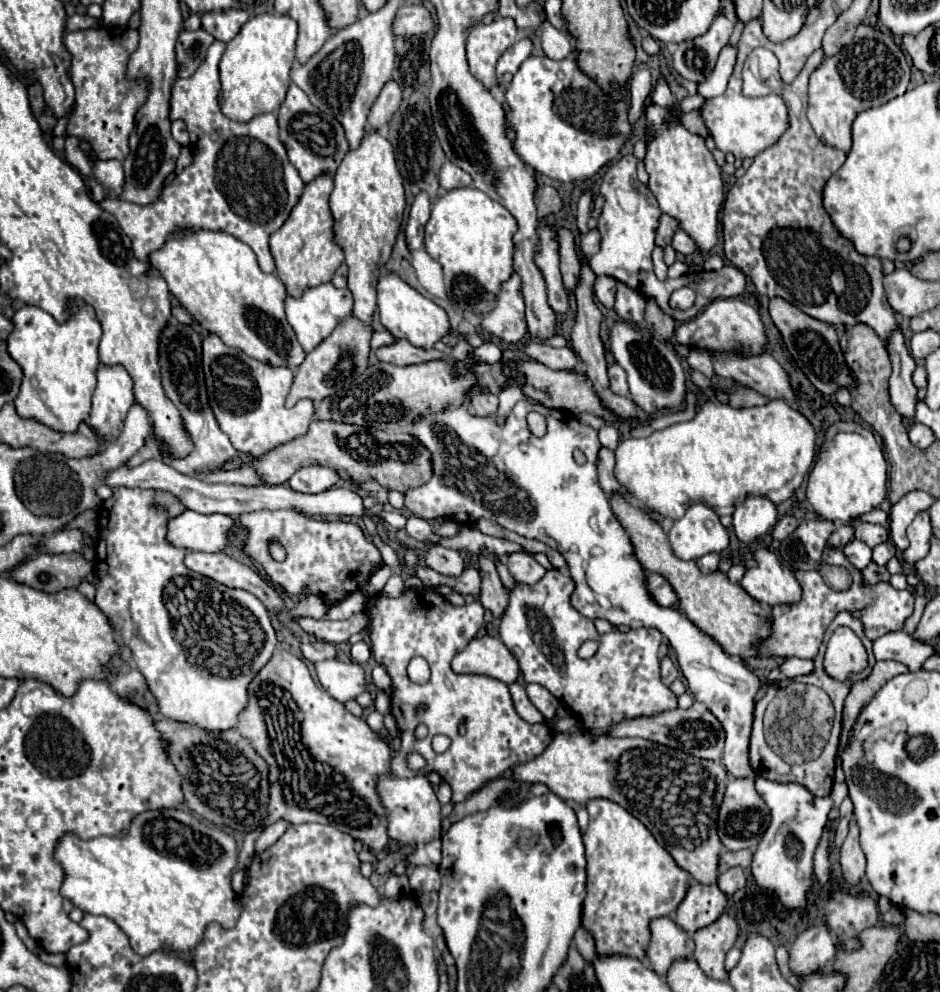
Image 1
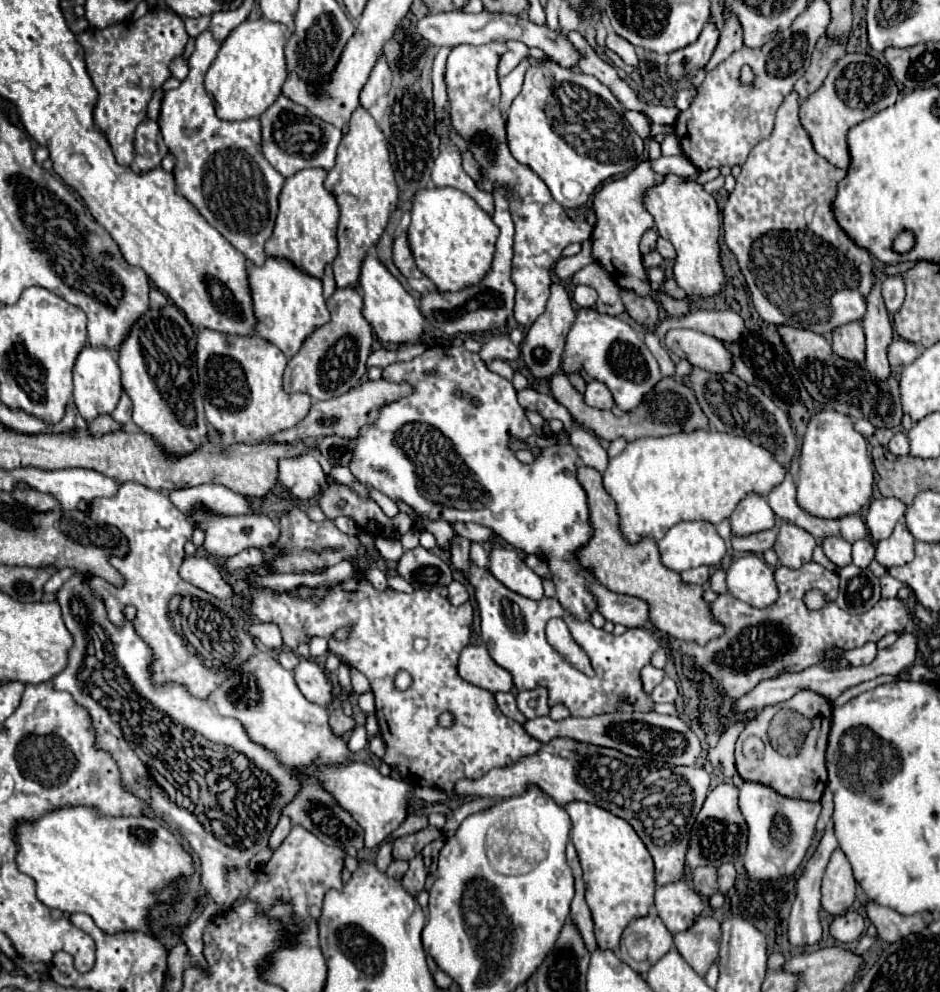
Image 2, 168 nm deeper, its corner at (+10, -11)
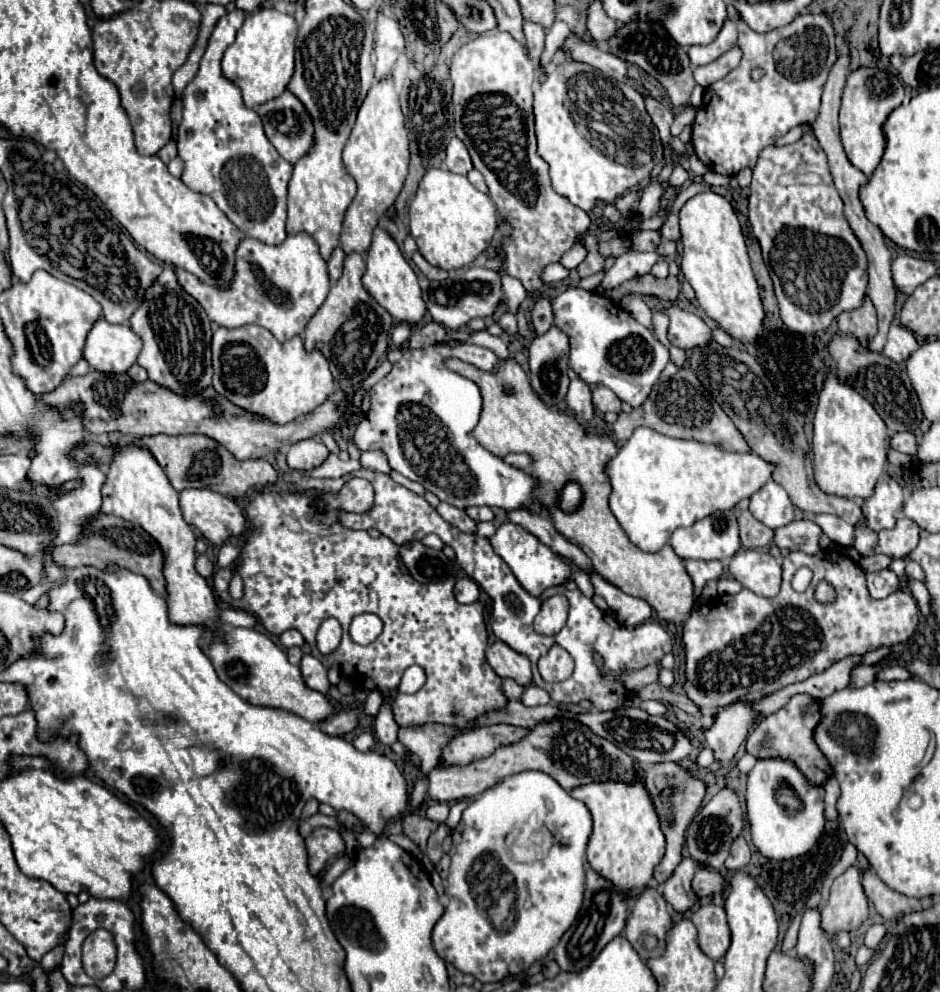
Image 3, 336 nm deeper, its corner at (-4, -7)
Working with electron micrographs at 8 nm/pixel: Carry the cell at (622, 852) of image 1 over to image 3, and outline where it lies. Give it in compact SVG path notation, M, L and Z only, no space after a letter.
M643 781L635 785L625 783L589 783L575 787L571 795L585 803L593 817L593 833L587 845L587 859L603 879L611 879L615 887L631 891L627 901L633 901L639 891L645 891L653 881L655 867L665 855L665 837L659 829L659 817L653 811L649 793Z

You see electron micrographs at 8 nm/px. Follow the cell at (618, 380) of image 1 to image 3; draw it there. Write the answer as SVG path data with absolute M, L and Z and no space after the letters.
M603 385L593 387L593 405L603 413L607 413L607 411L619 413L621 411L621 399L609 387L603 387Z

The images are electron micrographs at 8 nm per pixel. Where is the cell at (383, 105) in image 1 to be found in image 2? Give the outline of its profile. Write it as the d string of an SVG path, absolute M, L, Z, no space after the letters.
M381 55L375 63L375 67L371 69L369 73L369 79L361 91L361 105L365 109L369 109L379 95L387 93L391 89L391 79L393 79L393 73L391 73L391 67L385 59L385 55Z

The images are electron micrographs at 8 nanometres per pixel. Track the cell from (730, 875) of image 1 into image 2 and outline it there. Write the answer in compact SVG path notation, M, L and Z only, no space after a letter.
M733 863L721 865L717 869L717 875L719 875L719 891L721 893L729 891L733 887L733 883L735 883L735 867L733 867Z

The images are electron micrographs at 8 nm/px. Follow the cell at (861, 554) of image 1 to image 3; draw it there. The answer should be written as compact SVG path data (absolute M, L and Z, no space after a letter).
M817 515L815 523L823 529L823 533L841 547L851 547L851 539L855 539L855 527L839 519L837 515Z

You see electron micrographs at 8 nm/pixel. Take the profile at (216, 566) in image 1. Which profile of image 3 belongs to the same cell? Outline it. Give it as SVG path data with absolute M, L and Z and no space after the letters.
M197 555L195 569L199 571L199 575L203 575L203 577L211 577L213 571L215 571L215 563L213 563L207 555Z

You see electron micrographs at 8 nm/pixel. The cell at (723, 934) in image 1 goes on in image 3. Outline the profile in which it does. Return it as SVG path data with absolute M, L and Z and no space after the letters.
M707 903L707 905L701 905L699 909L695 909L691 919L699 931L701 951L709 959L719 961L727 953L727 947L731 945L731 931L727 925L725 909L721 905Z

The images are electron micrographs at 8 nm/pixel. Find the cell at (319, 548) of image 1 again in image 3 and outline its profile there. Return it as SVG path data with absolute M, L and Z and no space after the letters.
M183 489L181 511L185 521L195 525L213 545L223 545L229 537L241 537L247 531L243 507L211 489Z

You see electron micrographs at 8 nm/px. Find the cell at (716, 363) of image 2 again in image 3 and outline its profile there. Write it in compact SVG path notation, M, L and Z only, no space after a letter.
M669 307L665 313L671 317L669 323L669 341L675 347L691 351L691 347L705 347L713 341L711 329L703 323L703 319L691 311L683 311L681 307Z

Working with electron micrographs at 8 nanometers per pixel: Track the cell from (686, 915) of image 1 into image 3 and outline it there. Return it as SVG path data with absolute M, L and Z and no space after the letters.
M685 855L679 867L675 869L675 873L671 875L671 879L667 879L665 883L663 897L667 903L671 903L675 913L687 913L699 901L695 899L695 895L691 895L691 879L695 875L695 869L697 869L697 861Z

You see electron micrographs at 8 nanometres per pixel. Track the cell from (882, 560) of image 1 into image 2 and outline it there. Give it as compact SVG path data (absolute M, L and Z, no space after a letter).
M869 537L859 539L859 541L853 543L851 557L853 557L853 563L861 569L865 569L873 561L873 543L869 541Z

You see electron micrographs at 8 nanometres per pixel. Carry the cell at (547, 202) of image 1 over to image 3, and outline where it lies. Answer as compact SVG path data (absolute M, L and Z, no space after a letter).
M493 31L483 33L477 39L465 43L453 57L451 63L451 79L453 79L453 127L455 135L467 145L471 161L475 169L479 169L485 177L485 183L489 187L489 195L495 201L499 215L507 217L513 225L513 233L509 243L505 245L505 273L511 277L517 277L525 291L533 299L531 307L531 325L537 335L545 333L553 325L553 311L551 311L551 297L541 291L543 287L543 271L547 265L561 261L563 253L567 253L577 241L581 241L591 225L589 215L575 207L569 199L563 199L563 195L555 193L551 187L549 177L549 165L537 157L537 143L535 143L535 131L533 131L533 91L531 85L535 81L535 65L525 55L525 47L515 41L511 35Z

